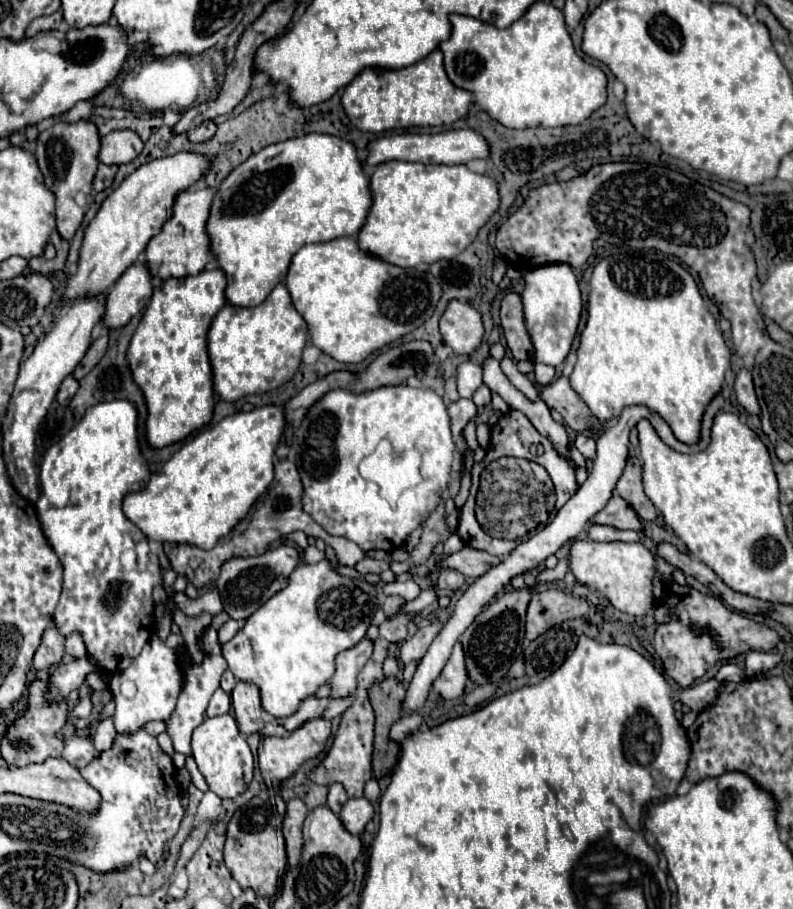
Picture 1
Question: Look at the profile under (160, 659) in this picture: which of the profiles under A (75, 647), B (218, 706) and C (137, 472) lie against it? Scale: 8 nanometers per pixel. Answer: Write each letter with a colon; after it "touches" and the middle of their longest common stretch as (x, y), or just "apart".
A: apart
B: apart
C: touches (135, 656)

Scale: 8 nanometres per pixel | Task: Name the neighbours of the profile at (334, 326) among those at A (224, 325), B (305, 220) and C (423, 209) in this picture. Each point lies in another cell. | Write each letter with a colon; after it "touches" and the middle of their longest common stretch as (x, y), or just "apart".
A: touches (298, 311)
B: touches (311, 244)
C: touches (381, 258)

